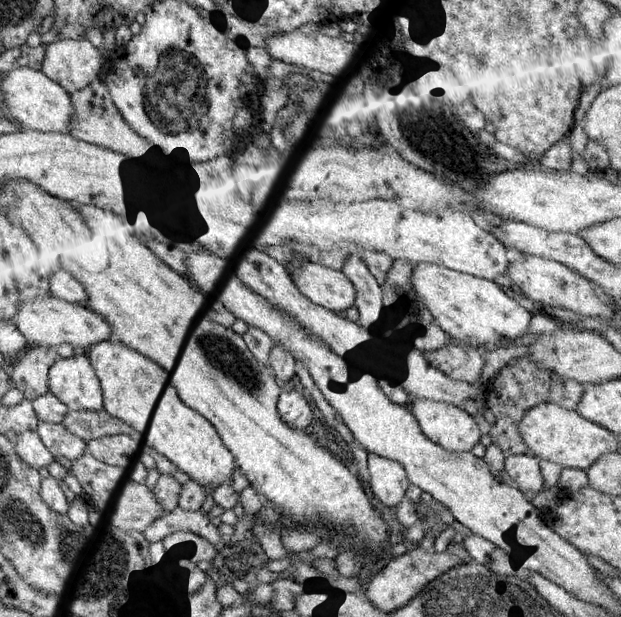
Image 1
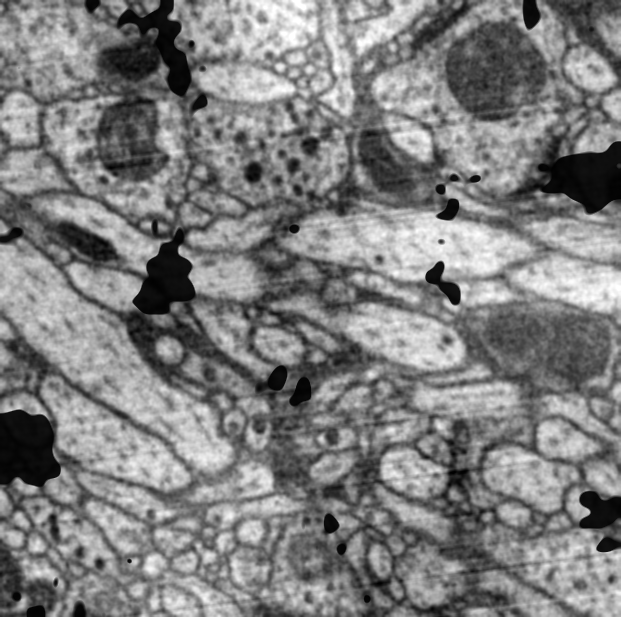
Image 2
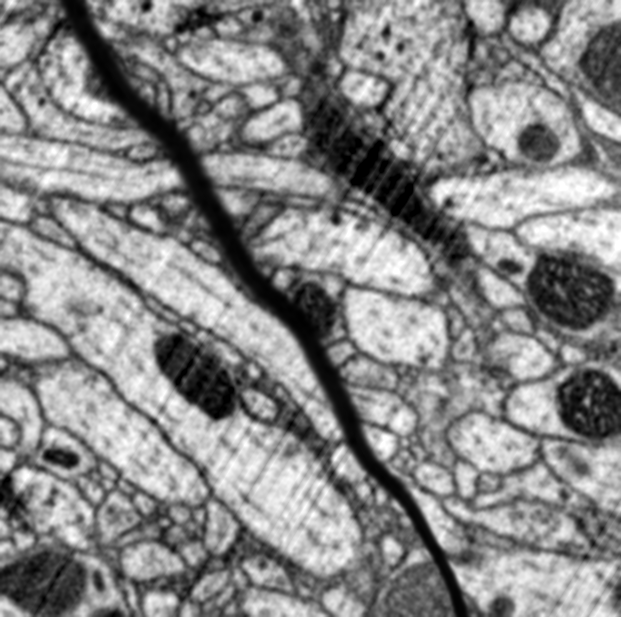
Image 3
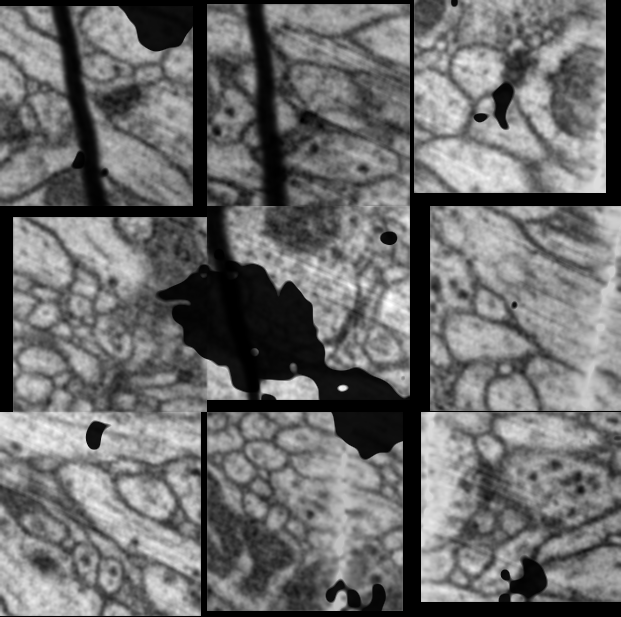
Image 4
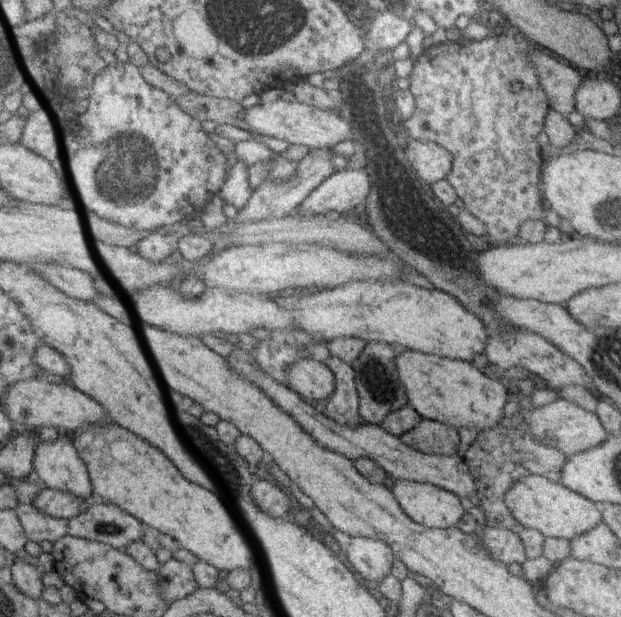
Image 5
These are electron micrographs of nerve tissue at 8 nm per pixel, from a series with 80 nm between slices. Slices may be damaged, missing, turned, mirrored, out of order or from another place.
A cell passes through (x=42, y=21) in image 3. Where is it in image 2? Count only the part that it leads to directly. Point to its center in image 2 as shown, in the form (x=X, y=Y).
(x=18, y=115)

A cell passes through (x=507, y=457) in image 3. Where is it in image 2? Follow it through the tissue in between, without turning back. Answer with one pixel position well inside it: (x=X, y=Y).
(x=508, y=469)

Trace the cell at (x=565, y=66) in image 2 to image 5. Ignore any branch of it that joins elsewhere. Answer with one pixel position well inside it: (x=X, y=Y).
(x=597, y=98)

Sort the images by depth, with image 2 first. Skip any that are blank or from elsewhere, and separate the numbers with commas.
2, 4, 1, 5, 3

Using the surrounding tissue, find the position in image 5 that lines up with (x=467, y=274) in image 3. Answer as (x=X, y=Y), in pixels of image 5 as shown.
(x=526, y=344)

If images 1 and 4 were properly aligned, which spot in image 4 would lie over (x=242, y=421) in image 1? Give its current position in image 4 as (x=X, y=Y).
(x=84, y=233)

